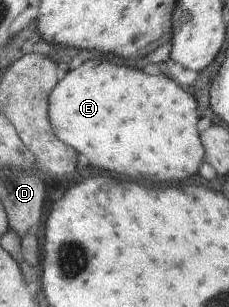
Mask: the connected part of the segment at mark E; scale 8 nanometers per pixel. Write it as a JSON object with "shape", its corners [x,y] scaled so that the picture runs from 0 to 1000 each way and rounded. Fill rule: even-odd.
{"shape":[[[441,192],[389,195],[345,225],[301,218],[284,251],[258,261],[223,300],[214,349],[214,381],[249,446],[293,472],[319,472],[345,498],[380,505],[397,537],[432,550],[555,570],[572,583],[607,583],[616,570],[747,596],[790,590],[799,557],[817,570],[852,570],[886,518],[886,479],[852,420],[860,342],[808,296],[790,296],[712,244],[659,251],[572,218],[520,218]]]}

